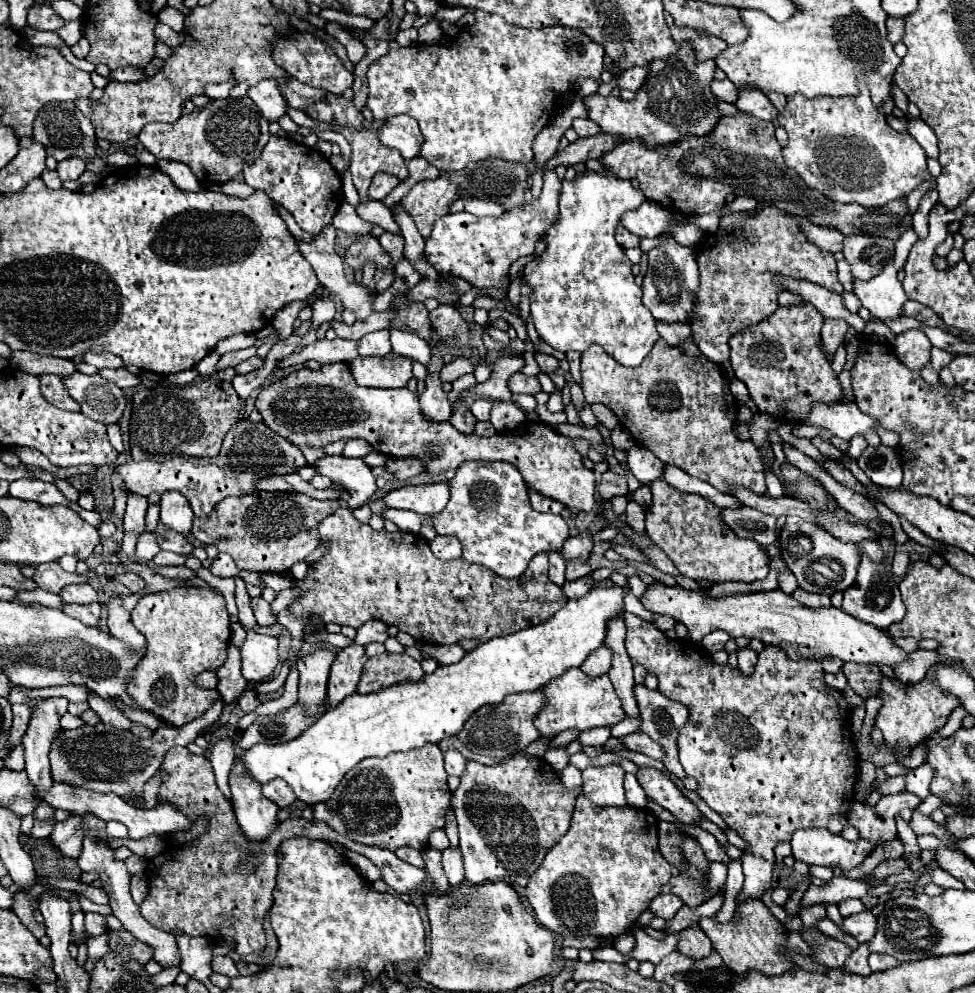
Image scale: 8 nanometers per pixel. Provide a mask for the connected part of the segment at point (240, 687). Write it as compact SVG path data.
M229 646L227 650L227 660L221 668L217 668L217 692L221 694L223 702L235 702L243 690L247 688L247 680L241 676L241 656L239 656L239 648L237 646Z

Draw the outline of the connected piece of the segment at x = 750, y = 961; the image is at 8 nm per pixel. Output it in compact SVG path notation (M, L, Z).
M737 898L737 914L741 918L735 924L733 922L717 924L713 918L699 920L699 926L709 936L709 940L713 942L713 948L721 954L721 958L729 970L733 970L735 974L743 974L743 976L749 970L759 970L765 976L781 976L783 972L795 968L793 960L787 958L785 954L781 954L781 948L787 946L787 932L781 926L781 922L777 922L771 916L769 908L761 900L739 902L739 898Z

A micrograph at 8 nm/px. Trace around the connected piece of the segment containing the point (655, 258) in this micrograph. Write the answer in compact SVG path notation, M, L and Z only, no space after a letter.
M673 238L661 242L657 248L649 252L649 270L643 278L643 304L649 308L655 320L665 320L667 324L685 324L693 312L693 304L697 304L697 260L693 250L683 248Z

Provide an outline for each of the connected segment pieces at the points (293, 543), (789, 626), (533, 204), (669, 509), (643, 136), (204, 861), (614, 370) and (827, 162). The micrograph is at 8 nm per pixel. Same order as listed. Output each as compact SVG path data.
M253 492L249 496L221 500L207 518L193 520L191 532L201 544L227 552L241 570L281 574L317 548L319 522L339 507L337 500L321 502L305 494Z
M655 582L649 586L641 602L647 610L655 614L667 614L683 622L693 642L699 642L705 634L713 630L725 630L733 638L737 636L759 638L763 640L765 646L783 648L783 652L793 660L815 658L817 662L821 662L825 660L825 656L833 656L841 658L845 664L855 662L855 664L897 668L901 662L909 658L905 650L901 650L885 632L873 628L873 624L865 624L833 606L829 608L801 606L783 590L709 598L705 594L701 596L701 592L691 592L681 586L665 586L661 582Z
M547 172L547 180L543 184L543 192L539 198L529 198L525 204L507 210L499 218L483 216L477 218L469 212L457 212L441 216L433 224L433 232L427 238L425 254L429 262L439 272L451 272L463 280L467 280L475 288L509 288L509 270L515 260L529 256L535 252L537 240L545 236L545 232L559 218L559 188L561 182L555 172Z
M663 478L651 484L653 502L645 510L651 540L673 560L677 570L693 580L755 582L769 572L769 556L755 540L741 540L721 522L721 510L697 494L671 488Z
M681 44L673 56L665 60L657 58L649 64L647 80L631 102L617 96L587 96L585 106L589 108L589 118L597 122L603 132L621 136L623 140L641 140L647 148L669 146L687 136L709 134L721 120L717 98L711 92L715 68L715 60L693 60L693 44Z
M171 748L163 760L163 786L159 800L167 800L179 806L187 816L197 820L201 814L209 816L209 832L193 840L191 844L167 846L163 854L147 862L149 894L139 906L143 918L165 932L183 930L189 936L225 938L235 944L237 954L245 956L261 952L265 948L263 918L273 904L273 888L277 868L267 868L267 862L275 862L275 852L285 838L305 836L311 840L333 840L347 846L353 852L367 856L383 874L383 882L389 884L397 894L409 894L417 890L425 880L427 872L405 864L393 852L375 846L357 844L341 834L335 834L327 824L307 822L303 818L291 818L279 822L277 832L263 840L251 842L241 832L231 802L215 784L211 762L205 756L195 756L187 748Z
M659 338L645 360L635 368L617 364L601 346L595 344L581 354L581 388L589 404L601 402L609 406L619 422L631 432L635 442L649 448L663 464L673 464L685 470L689 476L709 482L721 492L731 492L733 488L765 490L765 474L759 450L751 440L739 440L733 434L737 400L729 392L729 382L719 364L713 364L709 358L701 356L693 344L693 338L675 348Z
M859 81L857 96L807 98L793 94L787 98L785 116L783 112L779 114L779 124L789 136L783 158L807 188L819 190L829 200L877 208L905 198L923 182L931 180L931 174L927 172L923 148L909 132L889 128L885 114L873 108L867 85Z

